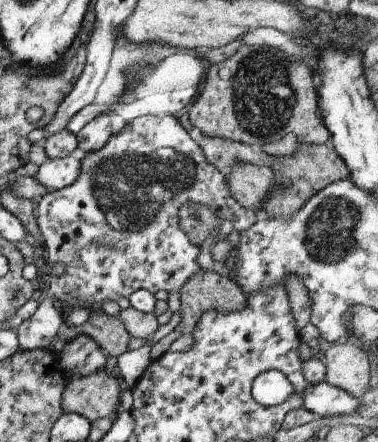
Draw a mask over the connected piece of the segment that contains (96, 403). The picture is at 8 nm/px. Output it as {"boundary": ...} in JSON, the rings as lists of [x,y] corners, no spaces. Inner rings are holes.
{"boundary":[[[104,372],[68,379],[61,396],[64,413],[76,413],[91,423],[112,414],[121,402],[118,376]]]}

